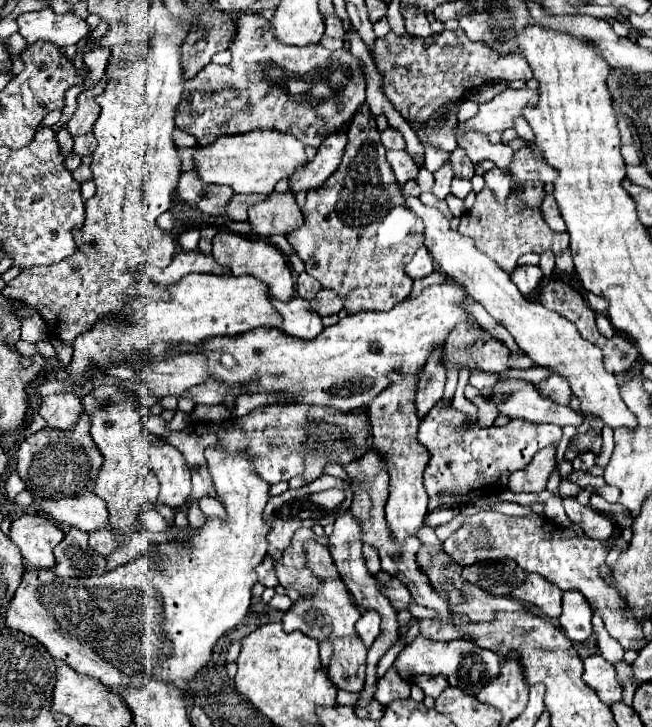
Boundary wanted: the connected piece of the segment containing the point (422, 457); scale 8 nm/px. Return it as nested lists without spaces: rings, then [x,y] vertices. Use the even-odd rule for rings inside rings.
[[[389,375],[391,385],[383,389],[369,403],[369,419],[373,427],[373,451],[383,459],[383,467],[389,473],[389,499],[385,505],[385,517],[395,541],[403,541],[407,535],[415,535],[427,515],[427,491],[423,487],[423,471],[431,459],[429,449],[419,443],[417,431],[421,417],[415,407],[417,375]]]

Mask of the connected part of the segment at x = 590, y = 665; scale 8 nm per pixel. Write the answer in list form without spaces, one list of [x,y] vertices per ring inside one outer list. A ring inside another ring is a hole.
[[[589,655],[583,659],[583,665],[585,683],[597,691],[603,703],[611,707],[613,703],[623,701],[623,685],[615,677],[615,667],[611,663],[607,663],[601,655]]]

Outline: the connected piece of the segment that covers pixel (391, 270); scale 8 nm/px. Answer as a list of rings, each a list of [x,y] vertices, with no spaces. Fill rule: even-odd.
[[[363,103],[357,113],[353,115],[351,123],[349,123],[349,131],[347,131],[347,137],[349,137],[349,143],[345,147],[345,155],[341,159],[341,165],[337,167],[337,171],[329,177],[329,181],[325,181],[321,187],[313,189],[307,193],[307,203],[303,207],[303,215],[305,215],[305,223],[303,227],[295,229],[293,233],[289,233],[289,243],[293,245],[293,249],[297,251],[299,259],[305,263],[305,271],[315,277],[323,287],[327,289],[333,289],[335,293],[343,295],[345,297],[345,309],[349,311],[349,315],[353,313],[359,313],[359,311],[389,311],[395,307],[395,303],[401,303],[403,299],[409,297],[411,293],[411,285],[413,285],[413,279],[409,279],[409,275],[405,273],[405,263],[409,263],[409,259],[413,259],[417,247],[423,245],[423,223],[421,219],[417,219],[417,215],[413,215],[413,211],[409,211],[403,203],[405,203],[405,197],[401,193],[401,187],[397,187],[397,181],[393,179],[393,171],[385,159],[385,147],[381,145],[381,139],[379,139],[379,129],[377,129],[377,123],[375,123],[375,117],[371,115],[367,103]]]

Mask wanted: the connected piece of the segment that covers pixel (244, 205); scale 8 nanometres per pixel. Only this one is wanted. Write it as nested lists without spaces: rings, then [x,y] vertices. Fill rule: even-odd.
[[[233,195],[233,199],[227,205],[227,215],[233,217],[235,221],[245,221],[249,207],[253,207],[253,203],[259,203],[261,199],[265,199],[263,195]]]

